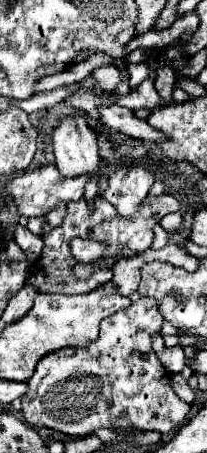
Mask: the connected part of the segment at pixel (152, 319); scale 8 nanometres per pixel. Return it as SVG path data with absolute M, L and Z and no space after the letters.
M141 297L127 309L117 311L101 323L99 337L85 349L57 349L57 353L45 355L29 379L29 391L23 395L23 417L29 425L49 427L71 437L91 435L101 427L135 427L141 431L169 433L171 429L183 425L191 405L181 401L171 387L171 373L159 363L151 343L153 335L161 331L163 317L159 315L157 303L151 297Z

